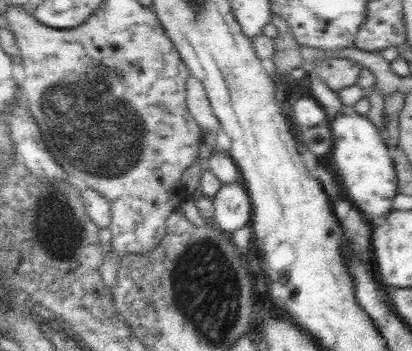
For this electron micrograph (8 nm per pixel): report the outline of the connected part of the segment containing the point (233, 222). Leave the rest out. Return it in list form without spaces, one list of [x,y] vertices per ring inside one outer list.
[[[243,180],[224,184],[216,203],[216,221],[225,232],[237,232],[254,220],[251,194]]]

